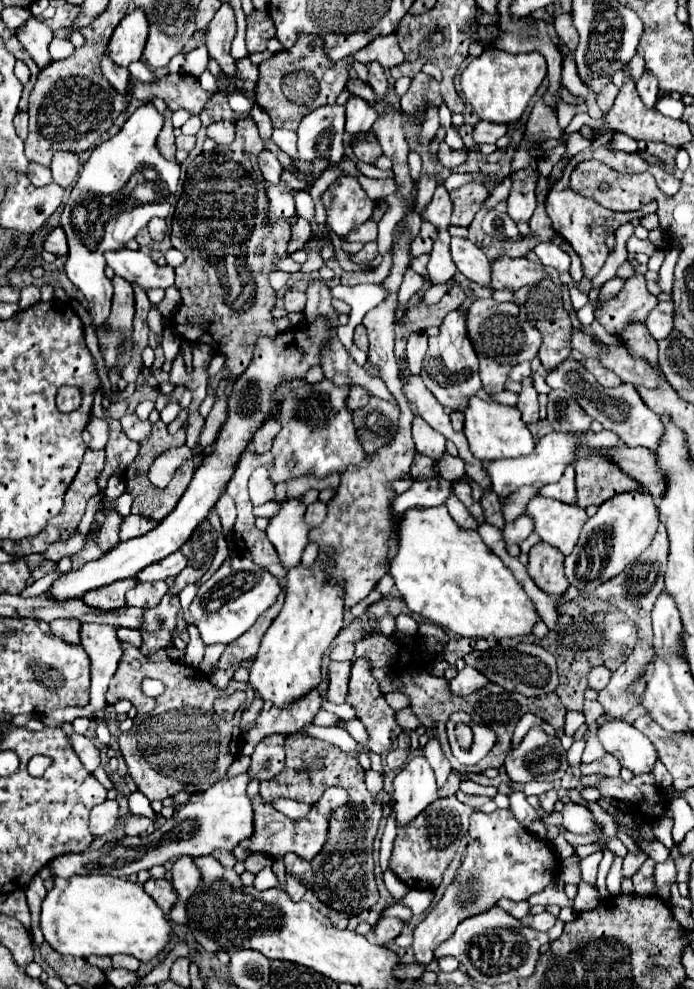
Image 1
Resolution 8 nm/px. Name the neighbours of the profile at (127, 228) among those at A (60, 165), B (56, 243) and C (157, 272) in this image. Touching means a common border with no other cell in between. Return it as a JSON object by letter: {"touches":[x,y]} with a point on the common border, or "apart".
{"A":{"touches":[77,176]},"B":{"touches":[66,240]},"C":{"touches":[112,250]}}

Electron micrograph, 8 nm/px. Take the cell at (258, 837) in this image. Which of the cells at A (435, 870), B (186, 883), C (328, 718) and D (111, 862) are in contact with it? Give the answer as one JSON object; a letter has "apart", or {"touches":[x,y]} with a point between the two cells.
{"A":"apart","B":"apart","C":"apart","D":{"touches":[252,824]}}

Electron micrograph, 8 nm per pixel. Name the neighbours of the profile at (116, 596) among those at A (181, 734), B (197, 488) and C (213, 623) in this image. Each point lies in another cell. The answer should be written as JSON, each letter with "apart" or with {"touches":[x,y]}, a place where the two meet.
{"A":"apart","B":{"touches":[107,584]},"C":"apart"}

